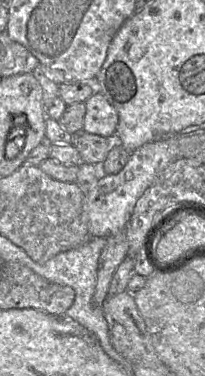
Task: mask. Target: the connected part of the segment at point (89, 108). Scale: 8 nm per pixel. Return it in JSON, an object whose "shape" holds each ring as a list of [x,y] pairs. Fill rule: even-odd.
{"shape":[[[98,91],[85,102],[83,130],[114,141],[119,122],[116,109]]]}

